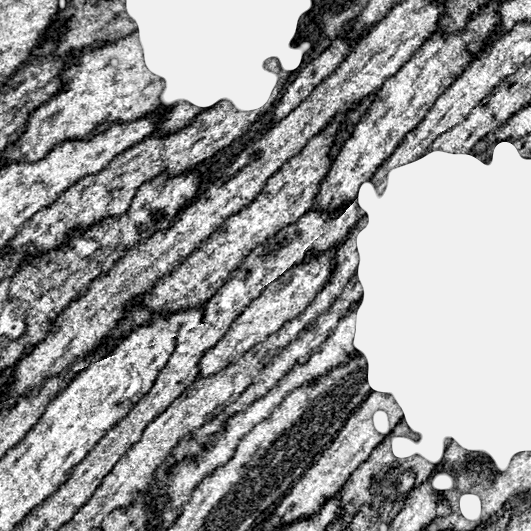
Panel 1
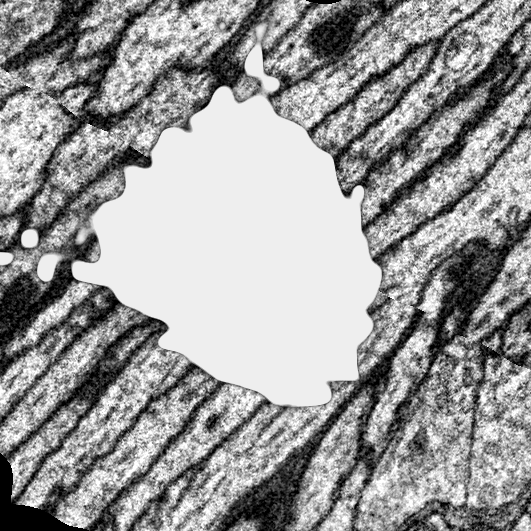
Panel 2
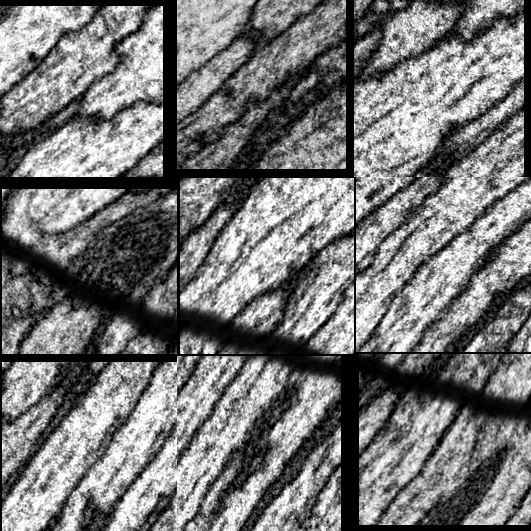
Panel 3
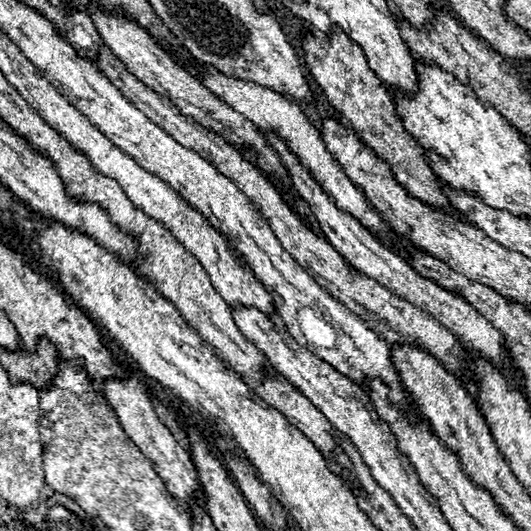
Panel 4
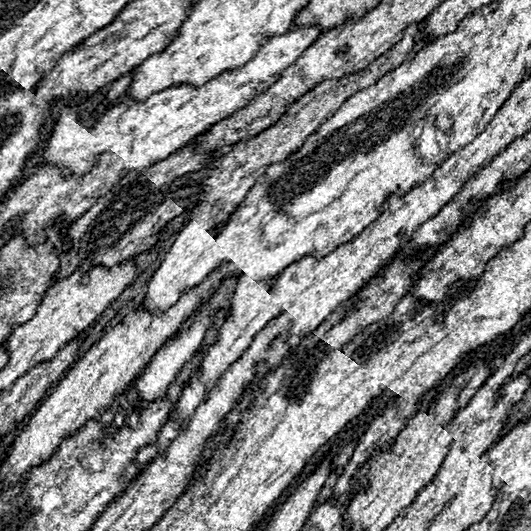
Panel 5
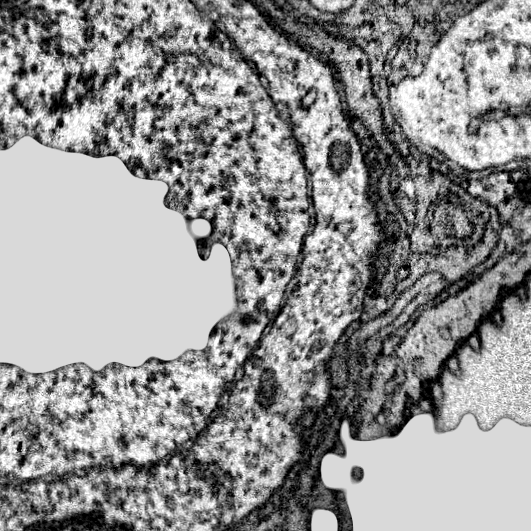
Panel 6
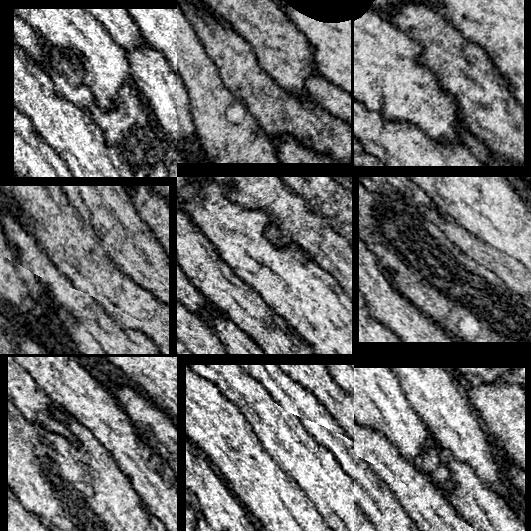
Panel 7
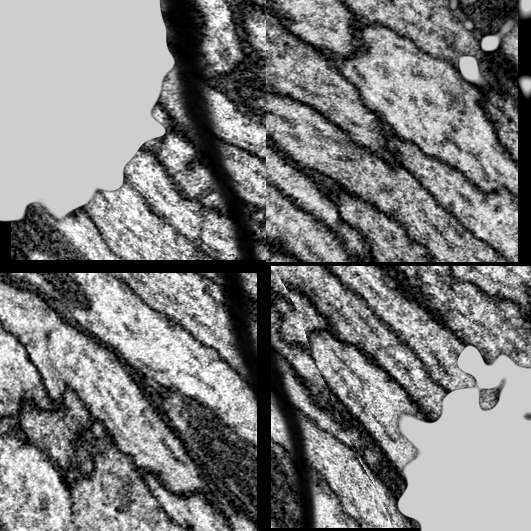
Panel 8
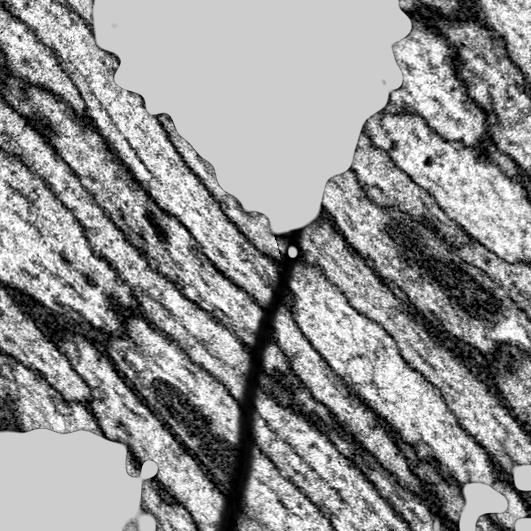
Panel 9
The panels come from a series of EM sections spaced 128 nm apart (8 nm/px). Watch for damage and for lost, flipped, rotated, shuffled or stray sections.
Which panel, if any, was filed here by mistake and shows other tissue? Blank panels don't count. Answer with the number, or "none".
6

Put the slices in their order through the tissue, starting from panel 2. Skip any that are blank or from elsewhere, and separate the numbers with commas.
2, 4, 8, 1, 9, 7, 3, 5

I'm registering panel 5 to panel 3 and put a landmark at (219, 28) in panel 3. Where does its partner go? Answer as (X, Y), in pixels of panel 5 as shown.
(252, 35)

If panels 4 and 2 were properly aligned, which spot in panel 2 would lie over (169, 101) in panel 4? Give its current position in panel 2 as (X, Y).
(379, 112)

